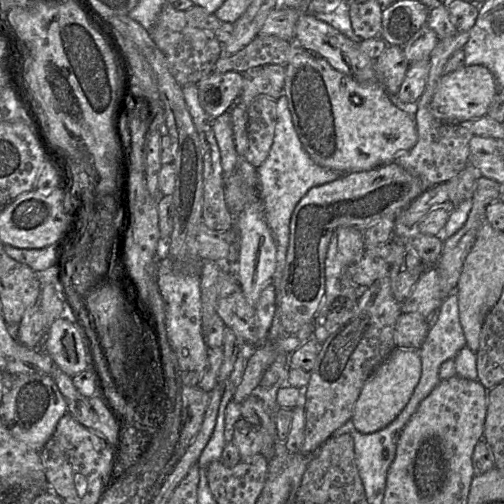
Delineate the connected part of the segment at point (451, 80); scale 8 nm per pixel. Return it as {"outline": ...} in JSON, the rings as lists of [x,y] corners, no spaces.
{"outline":[[[482,65],[464,66],[442,75],[430,103],[430,111],[440,121],[448,123],[470,121],[488,113],[497,93],[495,77],[488,68]]]}

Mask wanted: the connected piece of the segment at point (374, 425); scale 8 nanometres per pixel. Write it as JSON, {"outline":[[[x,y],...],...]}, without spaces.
{"outline":[[[395,347],[363,385],[350,421],[362,433],[372,433],[390,424],[408,403],[421,376],[421,358],[415,349]]]}

